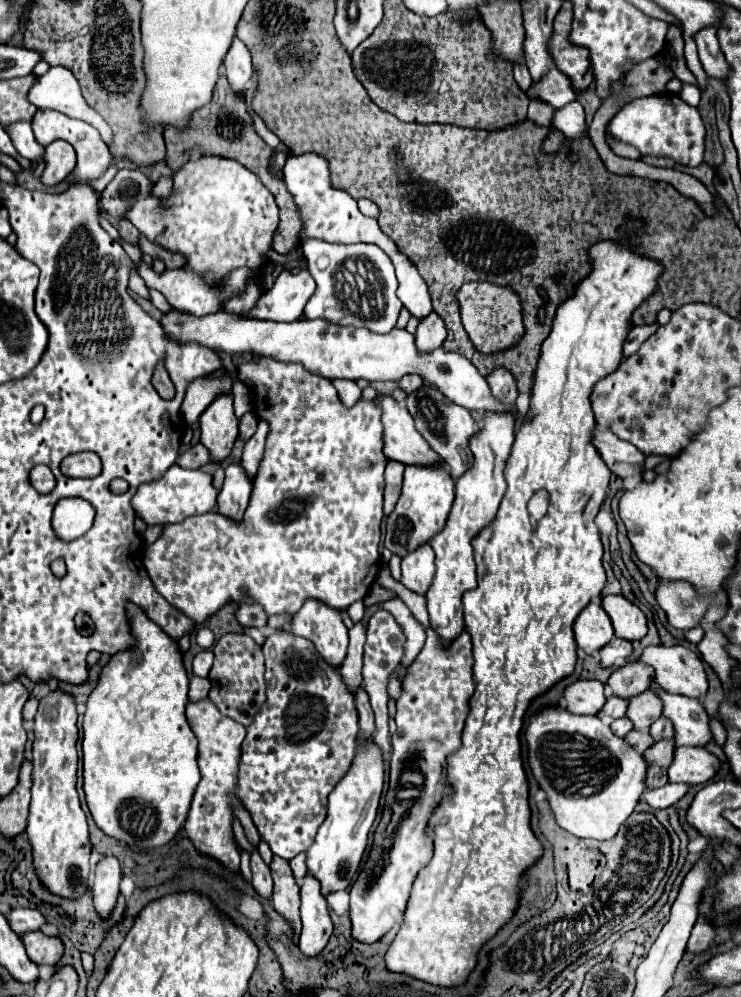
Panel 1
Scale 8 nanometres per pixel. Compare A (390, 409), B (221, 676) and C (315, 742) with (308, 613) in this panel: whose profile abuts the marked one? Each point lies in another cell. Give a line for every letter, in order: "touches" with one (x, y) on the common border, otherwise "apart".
A: apart
B: apart
C: touches (314, 647)

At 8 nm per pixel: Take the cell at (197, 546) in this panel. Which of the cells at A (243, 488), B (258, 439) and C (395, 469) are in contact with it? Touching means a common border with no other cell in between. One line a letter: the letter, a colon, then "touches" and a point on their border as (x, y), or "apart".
A: touches (245, 509)
B: touches (264, 444)
C: touches (383, 487)

